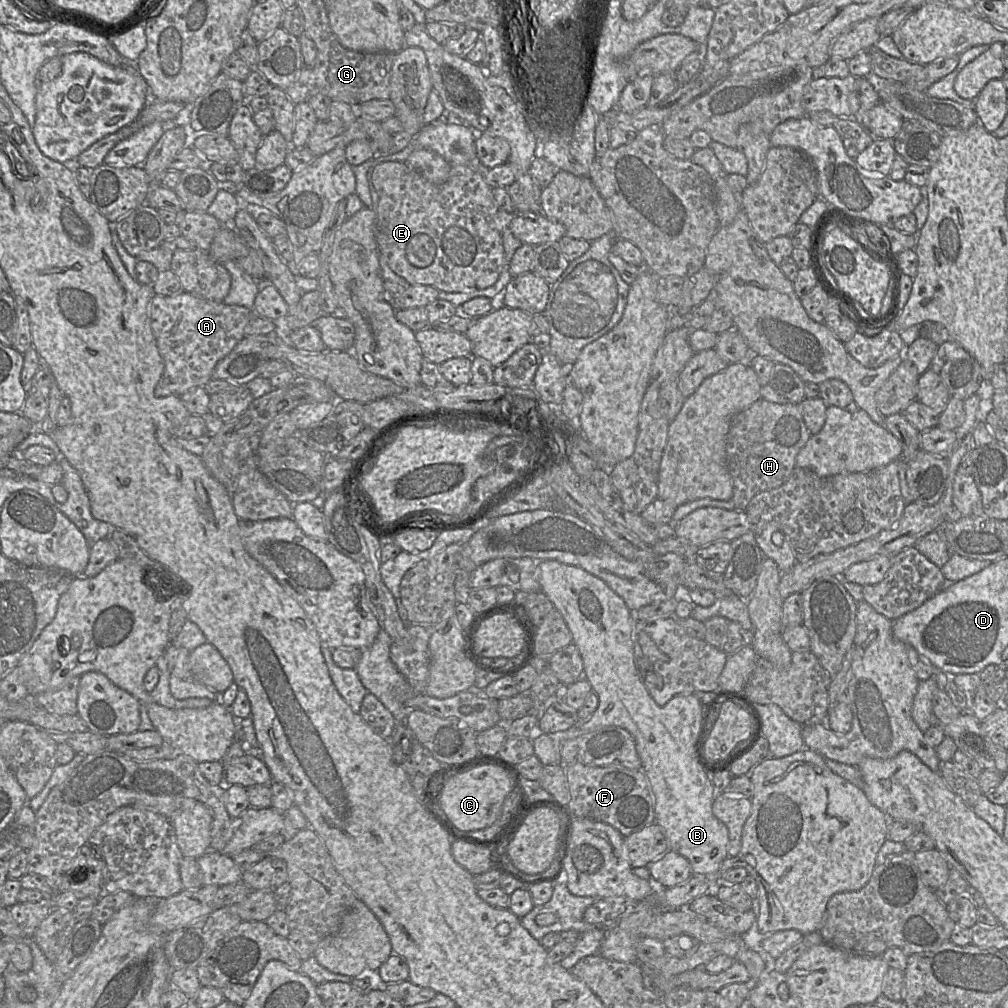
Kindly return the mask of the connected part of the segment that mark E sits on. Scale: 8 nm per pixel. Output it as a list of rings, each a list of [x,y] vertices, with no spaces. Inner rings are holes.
[[[386,161],[378,163],[369,170],[368,180],[372,199],[371,208],[376,214],[375,240],[379,252],[380,265],[387,264],[409,286],[431,286],[440,292],[477,291],[495,284],[504,266],[504,249],[501,234],[493,226],[493,217],[498,208],[492,196],[491,187],[485,182],[478,171],[468,165],[452,165],[447,181],[437,185],[426,180],[404,161]]]

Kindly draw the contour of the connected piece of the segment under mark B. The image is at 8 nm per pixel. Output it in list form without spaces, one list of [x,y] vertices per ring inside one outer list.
[[[556,560],[539,561],[538,567],[541,591],[564,618],[572,634],[572,643],[577,647],[583,661],[583,678],[590,683],[599,700],[596,711],[588,721],[577,722],[568,730],[549,734],[554,745],[559,748],[559,757],[563,743],[585,733],[608,726],[628,731],[635,740],[641,769],[652,788],[655,823],[664,830],[669,850],[689,861],[693,875],[717,873],[722,862],[728,857],[729,835],[725,824],[712,812],[717,791],[700,758],[700,746],[709,720],[709,704],[705,708],[696,695],[677,695],[665,705],[658,705],[643,684],[635,664],[633,631],[636,619],[624,600],[603,580],[580,567]]]

